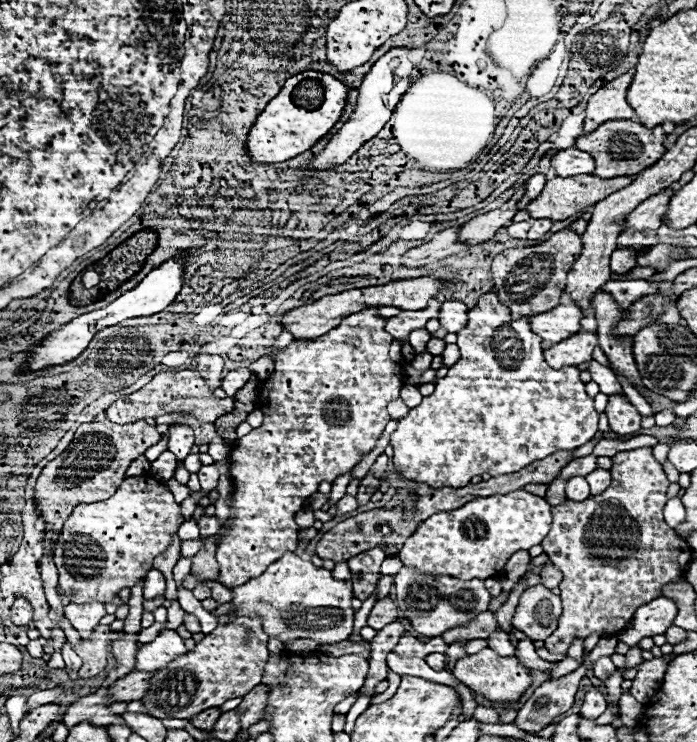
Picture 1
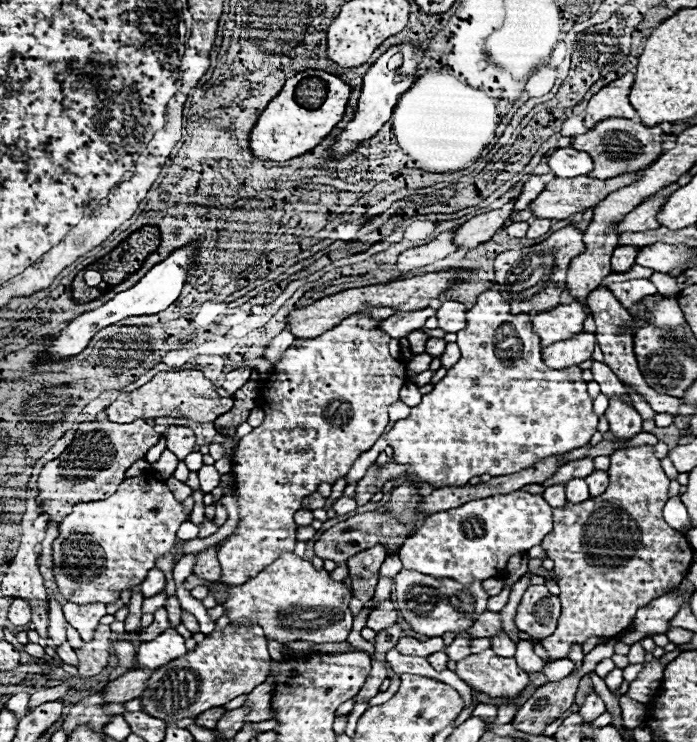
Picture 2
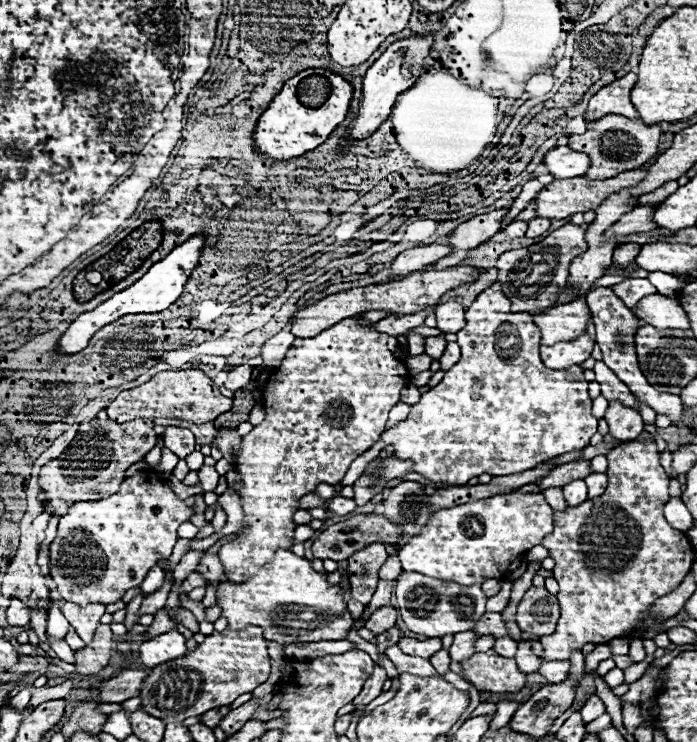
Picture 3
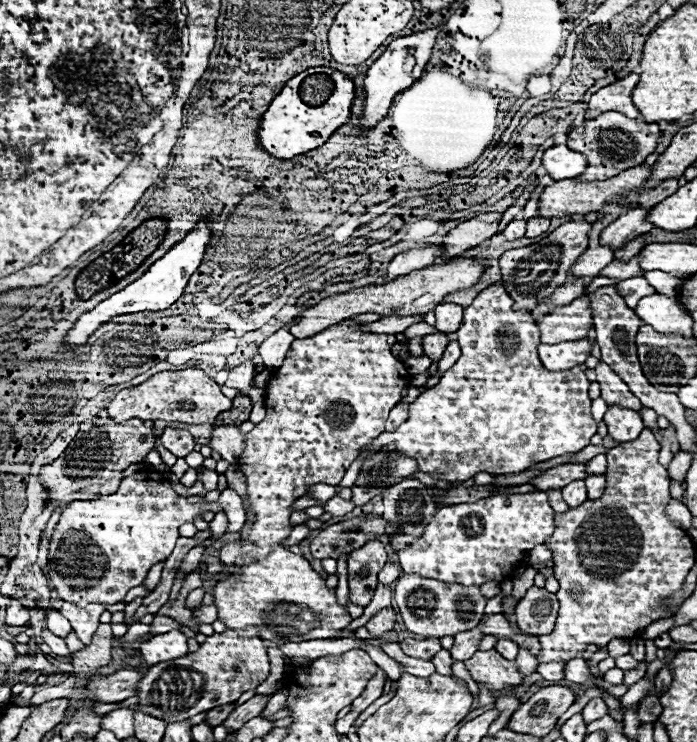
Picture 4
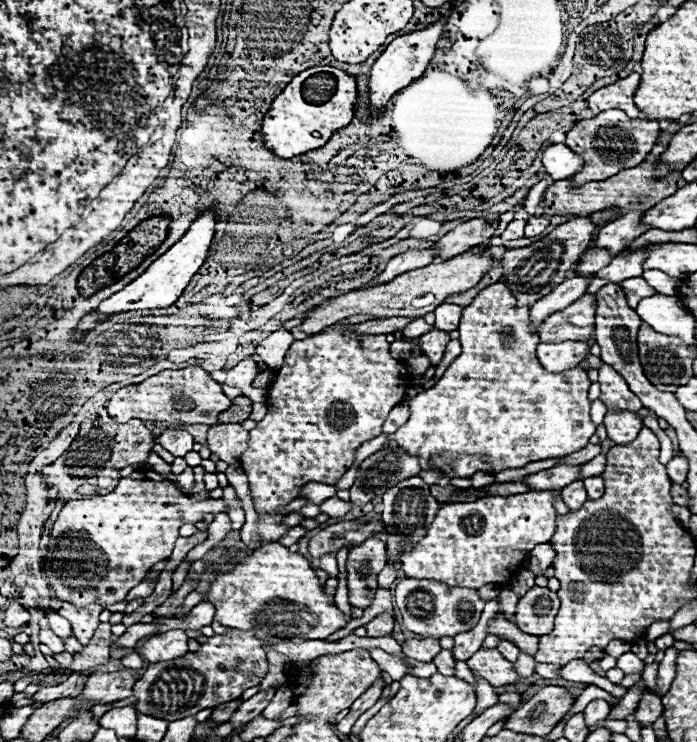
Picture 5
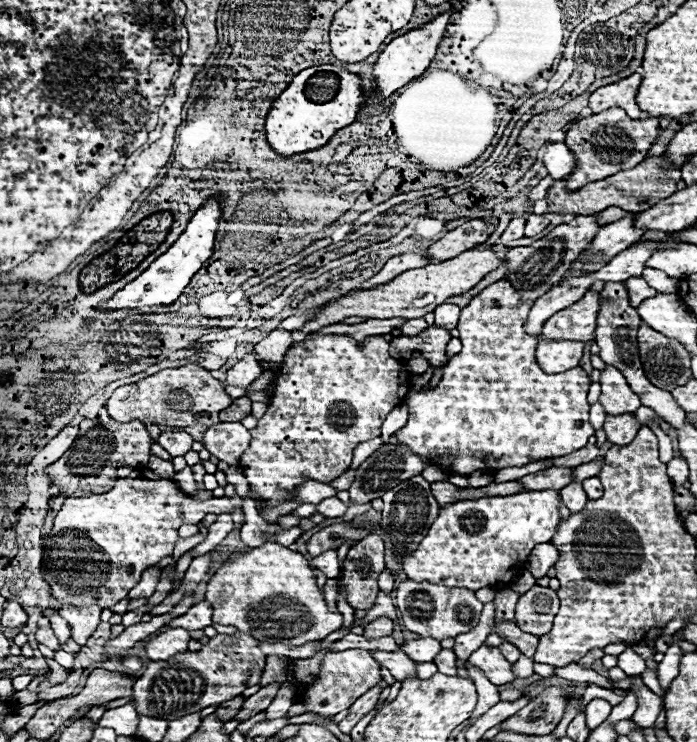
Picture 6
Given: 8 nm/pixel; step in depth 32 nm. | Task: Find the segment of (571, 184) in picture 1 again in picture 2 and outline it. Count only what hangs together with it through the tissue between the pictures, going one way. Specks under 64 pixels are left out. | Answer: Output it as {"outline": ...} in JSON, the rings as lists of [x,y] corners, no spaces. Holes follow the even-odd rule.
{"outline":[[[630,172],[630,174],[620,174],[616,178],[608,178],[608,180],[594,180],[588,176],[578,176],[578,178],[554,178],[550,184],[546,184],[546,188],[538,194],[538,198],[530,204],[532,212],[536,218],[550,218],[550,220],[564,220],[576,212],[584,212],[588,208],[598,206],[598,202],[602,202],[608,194],[620,190],[625,186],[634,184],[638,178],[642,176],[642,172]]]}

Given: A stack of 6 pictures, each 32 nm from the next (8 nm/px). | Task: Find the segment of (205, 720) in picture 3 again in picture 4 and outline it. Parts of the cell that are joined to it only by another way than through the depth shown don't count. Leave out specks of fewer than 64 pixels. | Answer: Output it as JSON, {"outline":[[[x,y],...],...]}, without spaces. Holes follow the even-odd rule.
{"outline":[[[226,704],[226,706],[216,706],[214,710],[208,712],[208,718],[206,718],[206,724],[208,726],[220,726],[228,716],[230,712],[236,708],[236,704]]]}

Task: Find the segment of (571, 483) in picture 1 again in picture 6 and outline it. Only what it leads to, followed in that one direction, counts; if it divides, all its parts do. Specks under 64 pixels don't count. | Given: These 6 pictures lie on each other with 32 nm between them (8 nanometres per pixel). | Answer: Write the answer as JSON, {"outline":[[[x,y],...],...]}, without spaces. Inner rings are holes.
{"outline":[[[572,482],[572,484],[564,486],[564,488],[560,490],[560,496],[562,496],[564,506],[566,506],[572,514],[578,514],[578,510],[582,510],[582,506],[586,506],[586,502],[588,502],[586,492],[582,490],[582,484],[578,484],[578,482]]]}

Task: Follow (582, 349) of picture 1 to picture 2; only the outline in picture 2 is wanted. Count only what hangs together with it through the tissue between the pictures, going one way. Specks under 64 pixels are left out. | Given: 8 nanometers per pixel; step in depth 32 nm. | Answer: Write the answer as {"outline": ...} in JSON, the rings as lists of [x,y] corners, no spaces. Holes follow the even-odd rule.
{"outline":[[[582,332],[570,340],[562,340],[552,346],[542,348],[542,358],[544,358],[546,366],[550,366],[554,370],[578,366],[592,356],[594,344],[596,344],[594,334]]]}

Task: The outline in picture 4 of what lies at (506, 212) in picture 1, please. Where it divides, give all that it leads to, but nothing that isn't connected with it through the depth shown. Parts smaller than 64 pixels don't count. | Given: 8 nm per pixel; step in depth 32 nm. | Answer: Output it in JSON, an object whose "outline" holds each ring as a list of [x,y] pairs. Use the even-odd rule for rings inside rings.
{"outline":[[[480,214],[468,222],[462,222],[460,226],[456,226],[454,230],[450,230],[444,236],[444,242],[440,244],[444,248],[442,258],[454,258],[478,244],[482,244],[484,240],[492,238],[498,230],[500,224],[500,216],[502,214]]]}

